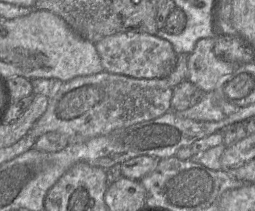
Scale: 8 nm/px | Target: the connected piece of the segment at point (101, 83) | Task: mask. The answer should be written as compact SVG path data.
M103 71L98 74L78 76L64 82L44 114L27 135L35 140L48 132L66 135L70 143L81 143L106 135L116 129L156 119L171 110L173 88L167 78L133 78Z

